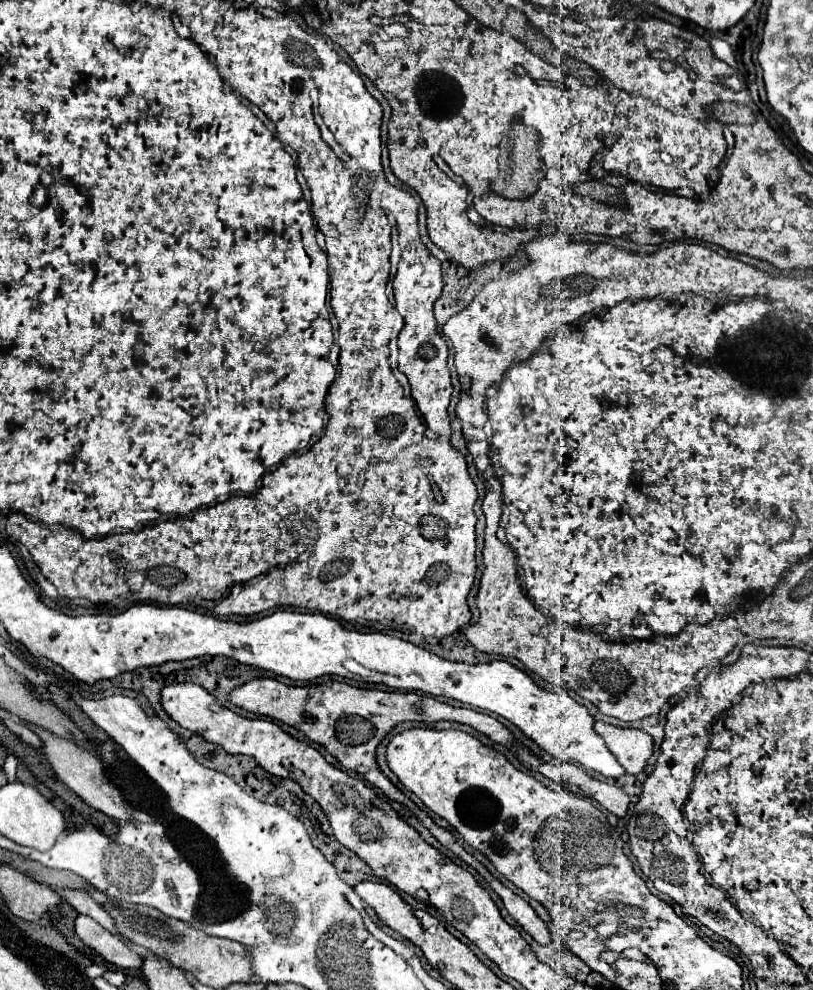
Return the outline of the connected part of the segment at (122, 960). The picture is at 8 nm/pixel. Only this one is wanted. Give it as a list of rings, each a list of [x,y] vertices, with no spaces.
[[[79,915],[75,919],[75,933],[87,947],[97,951],[111,965],[117,965],[123,969],[139,969],[141,967],[141,957],[135,951],[131,951],[125,941],[121,941],[119,937],[115,937],[113,933],[103,929],[91,917]]]

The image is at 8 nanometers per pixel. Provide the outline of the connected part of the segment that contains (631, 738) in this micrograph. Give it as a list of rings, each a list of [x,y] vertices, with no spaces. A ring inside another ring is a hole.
[[[597,721],[595,733],[603,737],[607,749],[617,757],[619,765],[631,775],[643,771],[647,759],[653,755],[653,739],[645,731],[623,729],[623,727]]]

